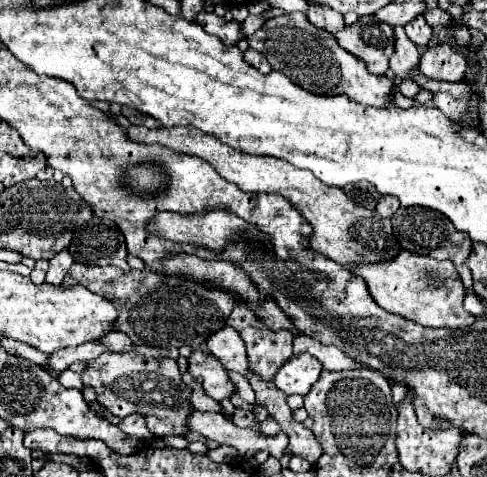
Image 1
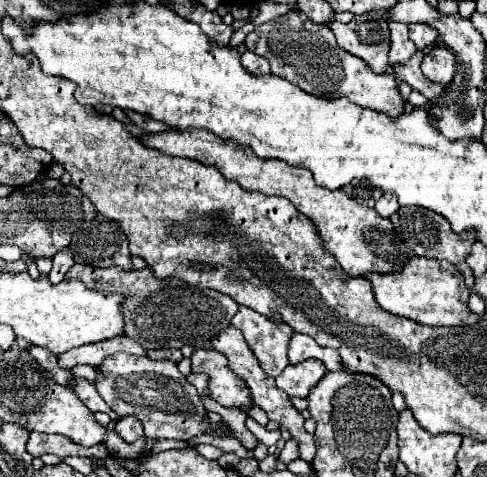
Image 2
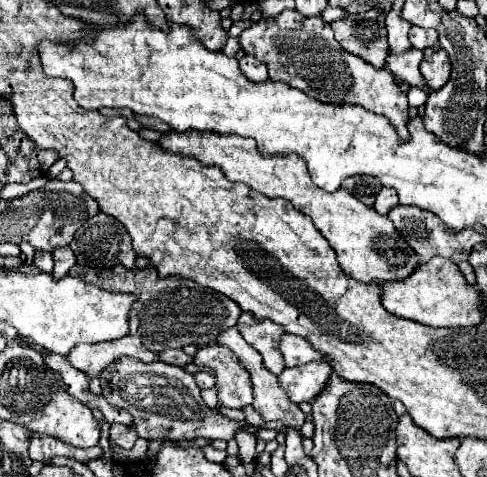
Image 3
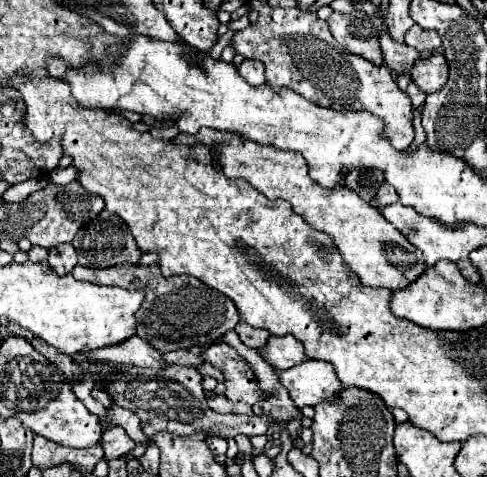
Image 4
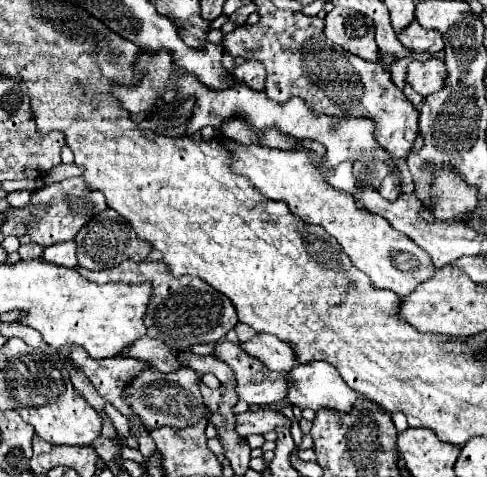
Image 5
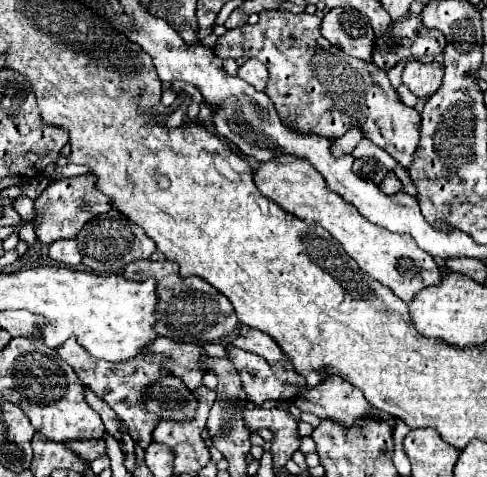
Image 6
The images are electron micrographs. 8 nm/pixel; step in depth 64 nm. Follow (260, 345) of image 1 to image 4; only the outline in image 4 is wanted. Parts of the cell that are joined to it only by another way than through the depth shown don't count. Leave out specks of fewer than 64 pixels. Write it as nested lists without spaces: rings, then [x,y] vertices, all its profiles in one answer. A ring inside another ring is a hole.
[[[238,322],[234,330],[238,332],[240,340],[242,340],[246,346],[250,346],[250,348],[260,348],[260,350],[262,350],[264,344],[266,344],[266,340],[270,338],[270,332],[268,332],[268,330],[252,328],[252,326],[246,324],[246,322]]]

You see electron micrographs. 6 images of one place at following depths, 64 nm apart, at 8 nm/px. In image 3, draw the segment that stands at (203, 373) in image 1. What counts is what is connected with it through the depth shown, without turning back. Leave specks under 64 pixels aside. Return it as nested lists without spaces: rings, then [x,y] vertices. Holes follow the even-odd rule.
[[[212,344],[206,348],[200,348],[194,356],[194,364],[208,366],[216,372],[216,388],[218,388],[218,400],[228,408],[242,408],[252,404],[252,382],[238,364],[236,356],[232,356],[230,348],[224,348],[220,344]]]

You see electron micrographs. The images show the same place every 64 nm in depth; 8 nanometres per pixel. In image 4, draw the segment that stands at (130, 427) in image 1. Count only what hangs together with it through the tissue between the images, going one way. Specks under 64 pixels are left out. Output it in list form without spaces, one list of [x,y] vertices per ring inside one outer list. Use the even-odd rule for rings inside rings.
[[[112,426],[110,430],[106,430],[102,434],[102,450],[104,450],[104,458],[106,460],[114,460],[114,458],[122,458],[126,452],[134,450],[134,440],[124,432],[122,426]]]

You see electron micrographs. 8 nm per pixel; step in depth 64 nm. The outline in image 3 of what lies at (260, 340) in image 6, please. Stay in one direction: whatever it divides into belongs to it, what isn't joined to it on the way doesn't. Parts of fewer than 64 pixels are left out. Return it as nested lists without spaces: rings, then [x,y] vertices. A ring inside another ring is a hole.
[[[284,334],[280,338],[280,354],[284,356],[286,366],[302,366],[312,360],[328,360],[326,356],[320,356],[308,340],[302,340],[300,336],[294,334]]]

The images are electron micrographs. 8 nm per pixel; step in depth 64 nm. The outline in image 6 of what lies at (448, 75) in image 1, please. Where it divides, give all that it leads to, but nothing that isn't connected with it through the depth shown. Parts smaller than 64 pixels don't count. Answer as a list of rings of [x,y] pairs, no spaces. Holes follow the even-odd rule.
[[[410,60],[402,72],[402,82],[408,86],[408,90],[414,96],[426,100],[440,88],[442,76],[444,76],[444,68],[438,62],[424,64],[420,60]]]

